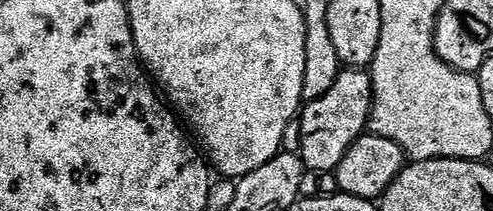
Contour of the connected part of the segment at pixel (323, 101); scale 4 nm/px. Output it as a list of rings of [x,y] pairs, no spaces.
[[[346,68],[341,71],[338,79],[332,88],[324,96],[314,101],[307,101],[300,114],[300,123],[298,134],[302,137],[302,148],[300,155],[305,169],[310,172],[334,172],[337,171],[340,160],[352,148],[352,144],[363,134],[367,133],[370,125],[370,113],[374,104],[374,88],[369,73],[362,68]]]

